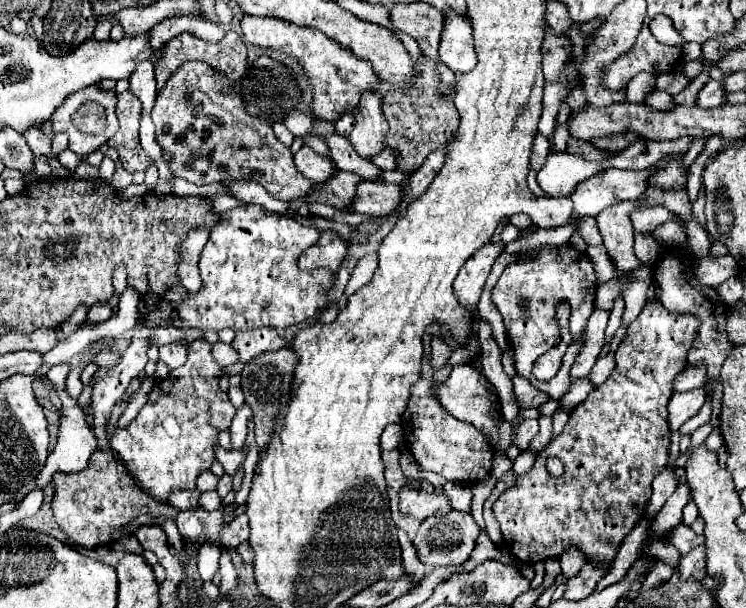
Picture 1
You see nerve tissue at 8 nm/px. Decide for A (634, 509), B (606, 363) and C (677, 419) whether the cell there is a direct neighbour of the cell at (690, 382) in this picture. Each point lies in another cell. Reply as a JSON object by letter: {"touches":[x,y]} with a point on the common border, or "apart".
{"A":{"touches":[676,376]},"B":"apart","C":{"touches":[687,390]}}

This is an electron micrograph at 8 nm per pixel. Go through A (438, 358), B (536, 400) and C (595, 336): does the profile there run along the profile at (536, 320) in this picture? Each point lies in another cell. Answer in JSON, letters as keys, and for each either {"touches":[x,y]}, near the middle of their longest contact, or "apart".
{"A":"apart","B":{"touches":[534,386]},"C":{"touches":[574,360]}}

